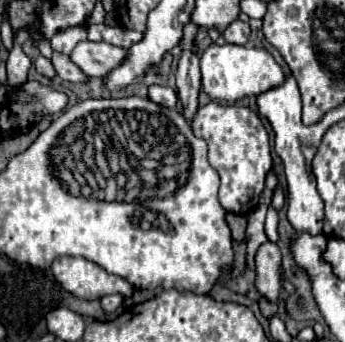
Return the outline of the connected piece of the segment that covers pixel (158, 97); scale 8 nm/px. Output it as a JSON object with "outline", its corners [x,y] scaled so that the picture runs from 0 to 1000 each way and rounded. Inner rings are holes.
{"outline":[[[443,249],[443,254],[432,254],[432,289],[443,301],[455,301],[455,307],[507,319],[507,307],[513,307],[513,266],[496,260],[496,254],[478,254],[478,249]]]}

